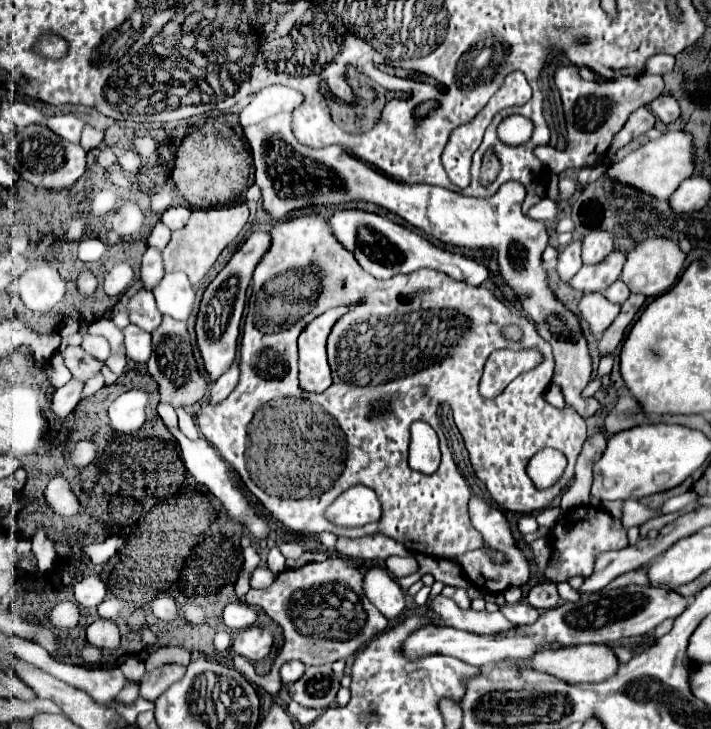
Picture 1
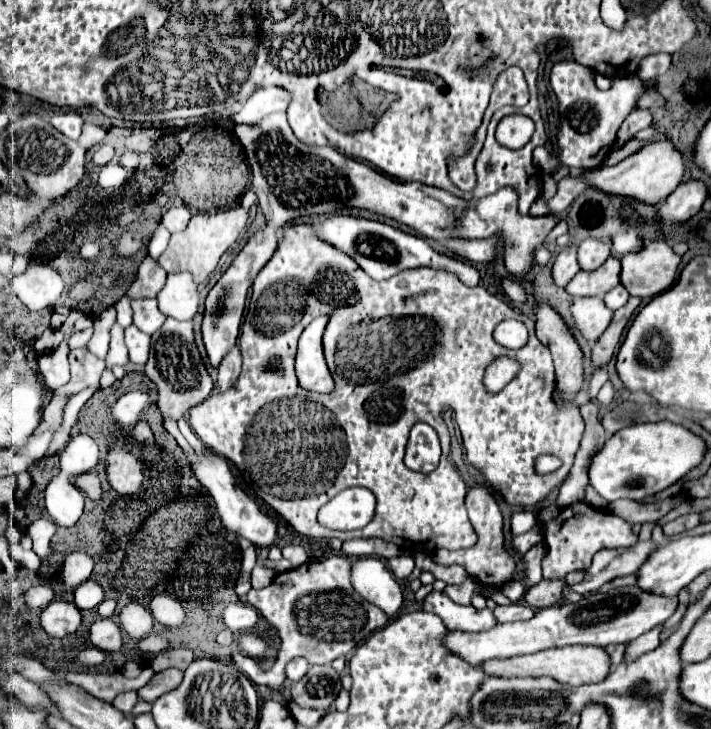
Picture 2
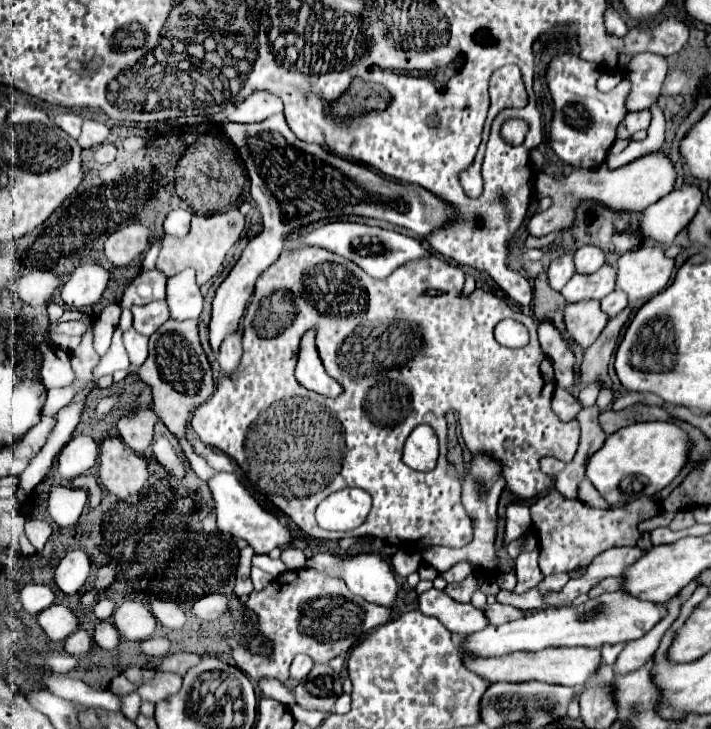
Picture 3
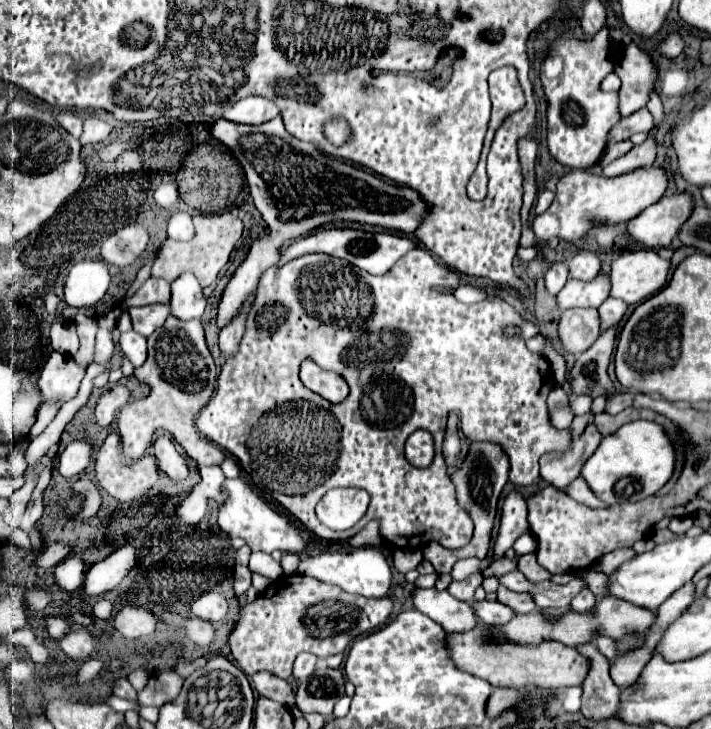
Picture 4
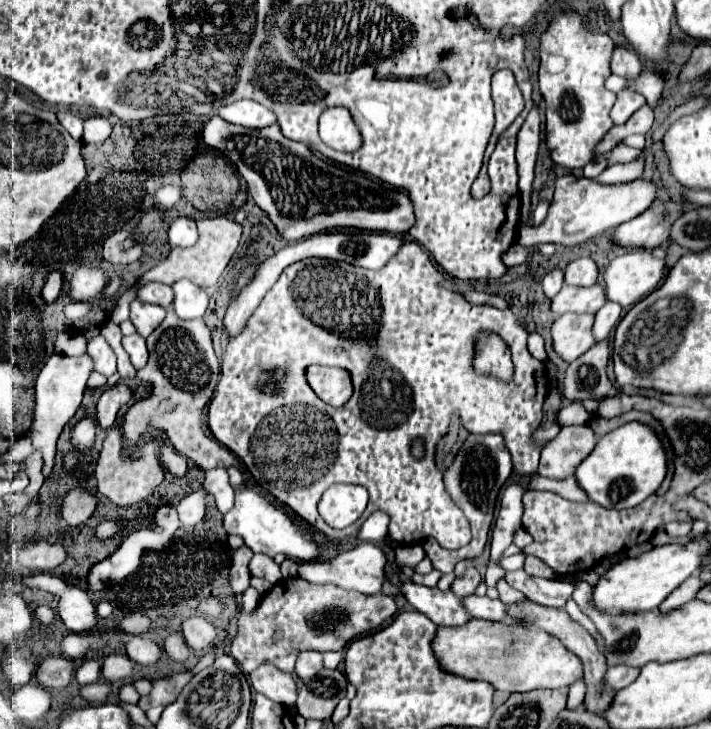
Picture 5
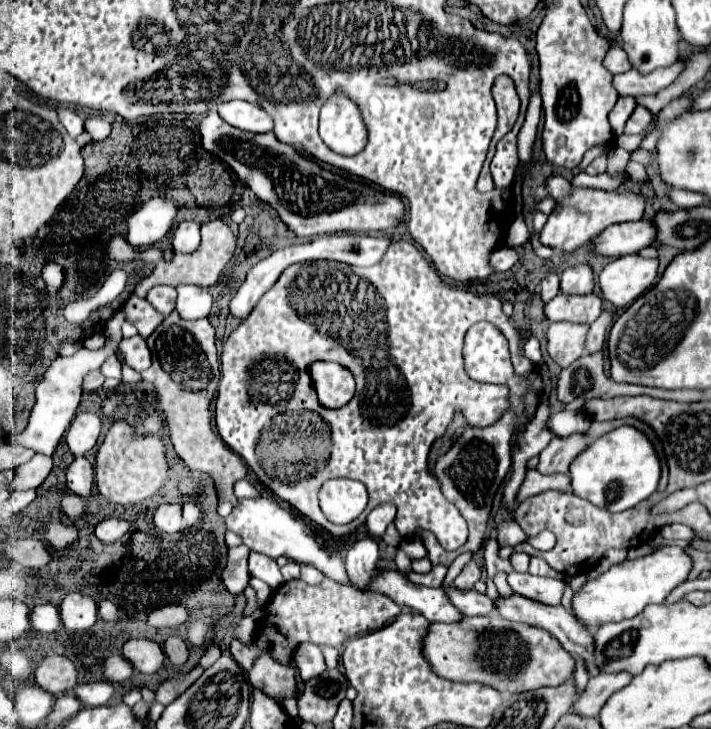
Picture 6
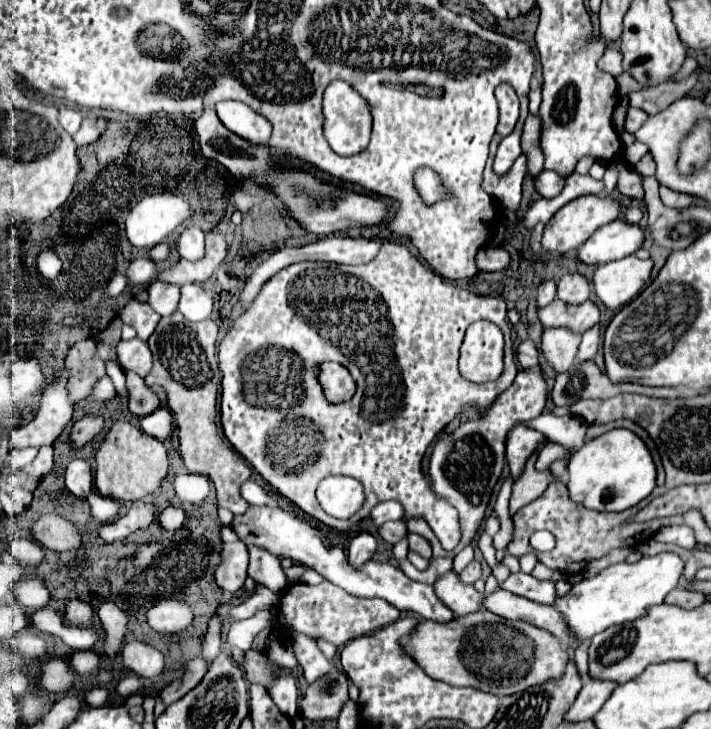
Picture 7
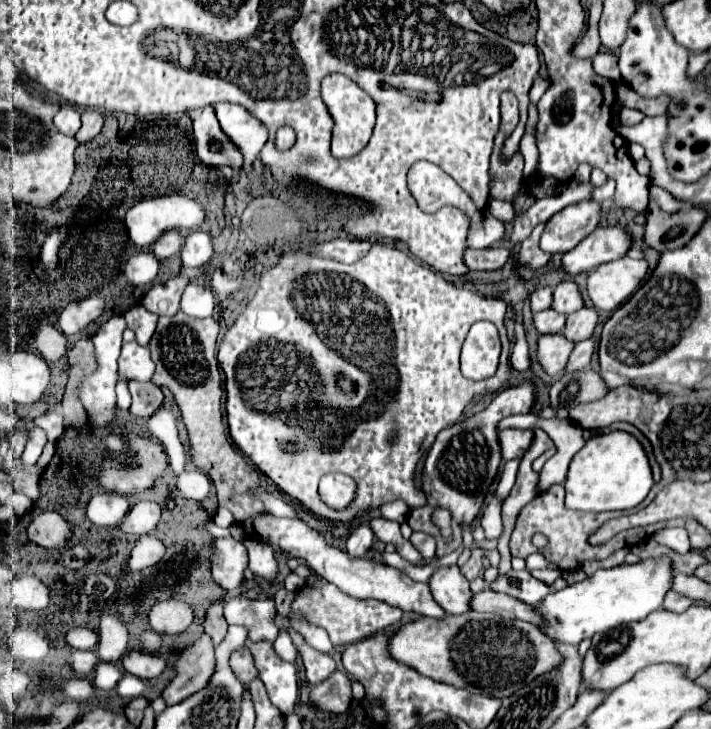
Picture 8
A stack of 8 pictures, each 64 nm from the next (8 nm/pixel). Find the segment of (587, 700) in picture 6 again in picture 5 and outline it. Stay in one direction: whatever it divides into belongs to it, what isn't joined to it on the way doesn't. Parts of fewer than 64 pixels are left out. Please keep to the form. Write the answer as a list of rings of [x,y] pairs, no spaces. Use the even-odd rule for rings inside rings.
[[[628,666],[608,668],[608,672],[604,674],[604,682],[606,682],[606,686],[610,686],[612,690],[622,690],[624,686],[632,684],[632,680],[636,680],[638,672],[640,672],[638,668],[628,668]]]

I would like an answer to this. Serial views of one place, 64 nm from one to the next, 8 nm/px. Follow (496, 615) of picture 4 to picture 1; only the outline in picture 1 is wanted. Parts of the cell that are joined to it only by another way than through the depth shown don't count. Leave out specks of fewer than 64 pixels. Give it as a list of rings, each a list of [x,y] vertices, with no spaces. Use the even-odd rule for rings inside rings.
[[[522,602],[506,604],[500,608],[500,612],[506,616],[506,620],[510,620],[512,624],[518,624],[518,626],[532,624],[532,620],[536,620],[536,616],[538,616],[536,608],[532,608],[530,604],[522,604]]]

